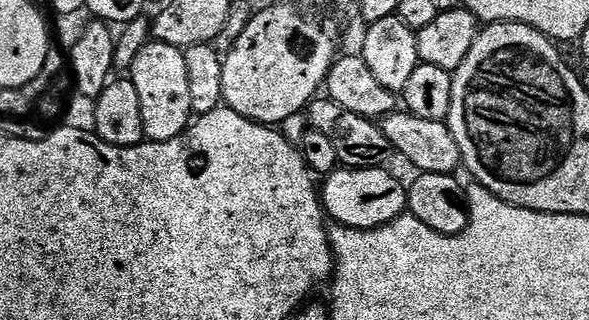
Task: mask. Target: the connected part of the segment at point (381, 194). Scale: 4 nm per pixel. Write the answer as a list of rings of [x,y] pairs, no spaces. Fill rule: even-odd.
[[[337,167],[335,172],[322,180],[322,203],[325,213],[335,223],[345,224],[347,228],[381,228],[391,220],[405,215],[408,212],[408,190],[405,181],[400,181],[394,173],[388,172],[387,167],[383,168],[346,168]]]

